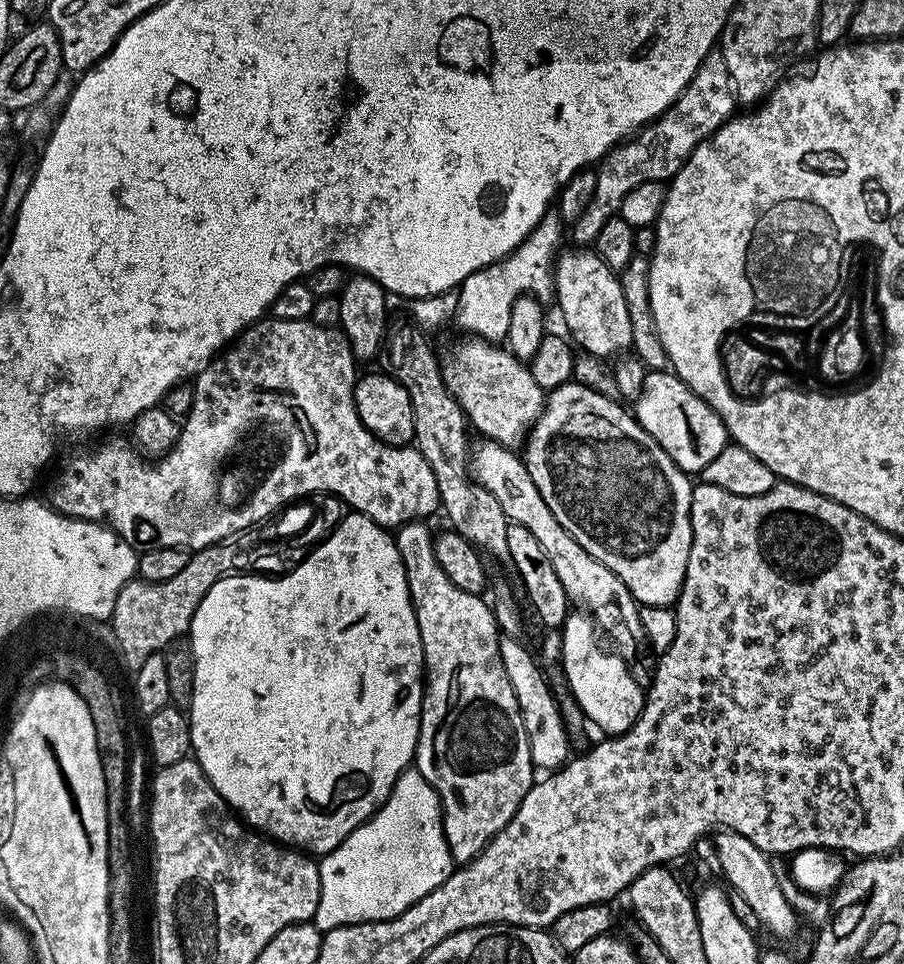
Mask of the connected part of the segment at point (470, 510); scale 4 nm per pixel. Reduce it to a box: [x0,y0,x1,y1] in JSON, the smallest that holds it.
[379,319,510,561]

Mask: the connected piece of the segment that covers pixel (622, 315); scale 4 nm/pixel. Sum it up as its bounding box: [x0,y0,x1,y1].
[554,246,631,358]

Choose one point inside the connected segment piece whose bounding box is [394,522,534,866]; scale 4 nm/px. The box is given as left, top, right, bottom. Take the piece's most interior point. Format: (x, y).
(472, 748)

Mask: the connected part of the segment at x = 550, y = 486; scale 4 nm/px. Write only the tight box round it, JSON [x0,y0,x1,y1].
[522,382,694,608]

